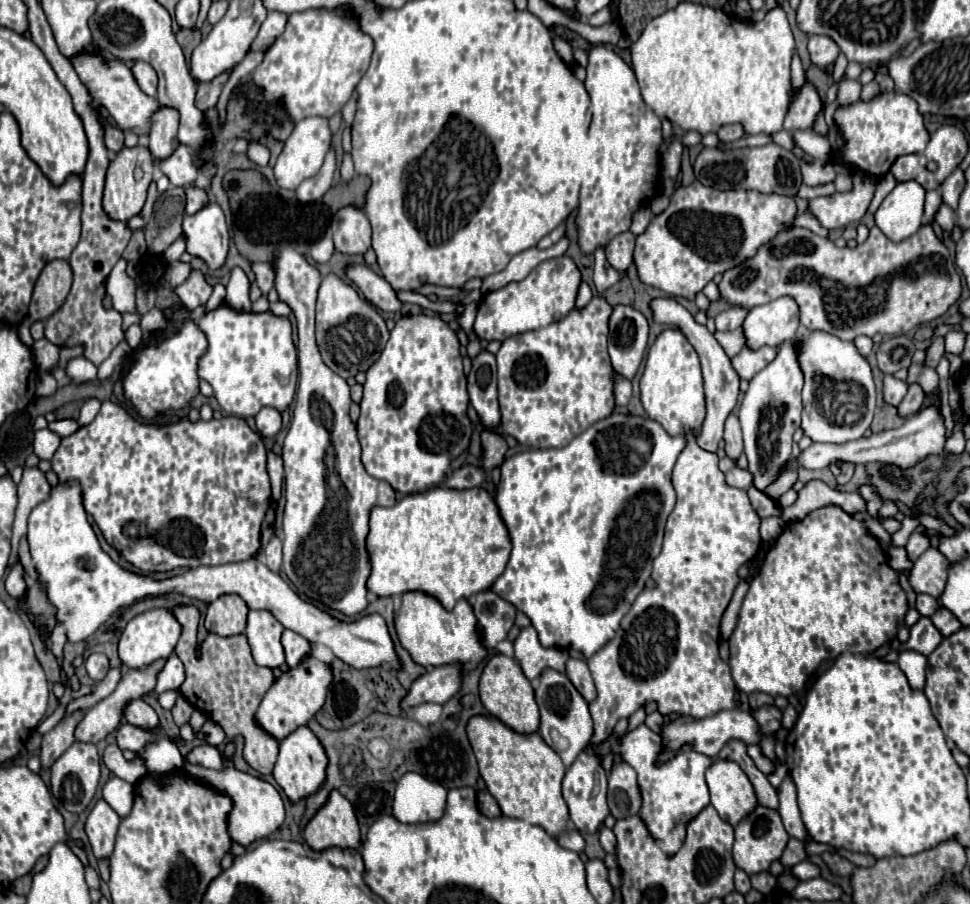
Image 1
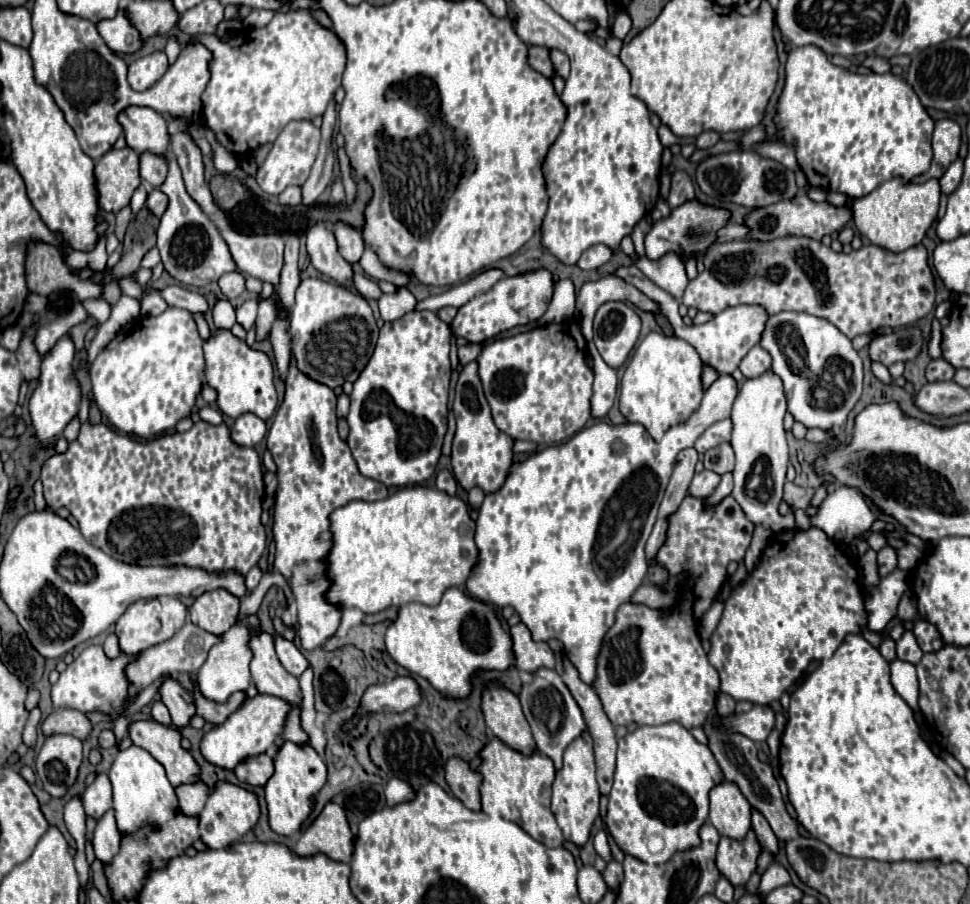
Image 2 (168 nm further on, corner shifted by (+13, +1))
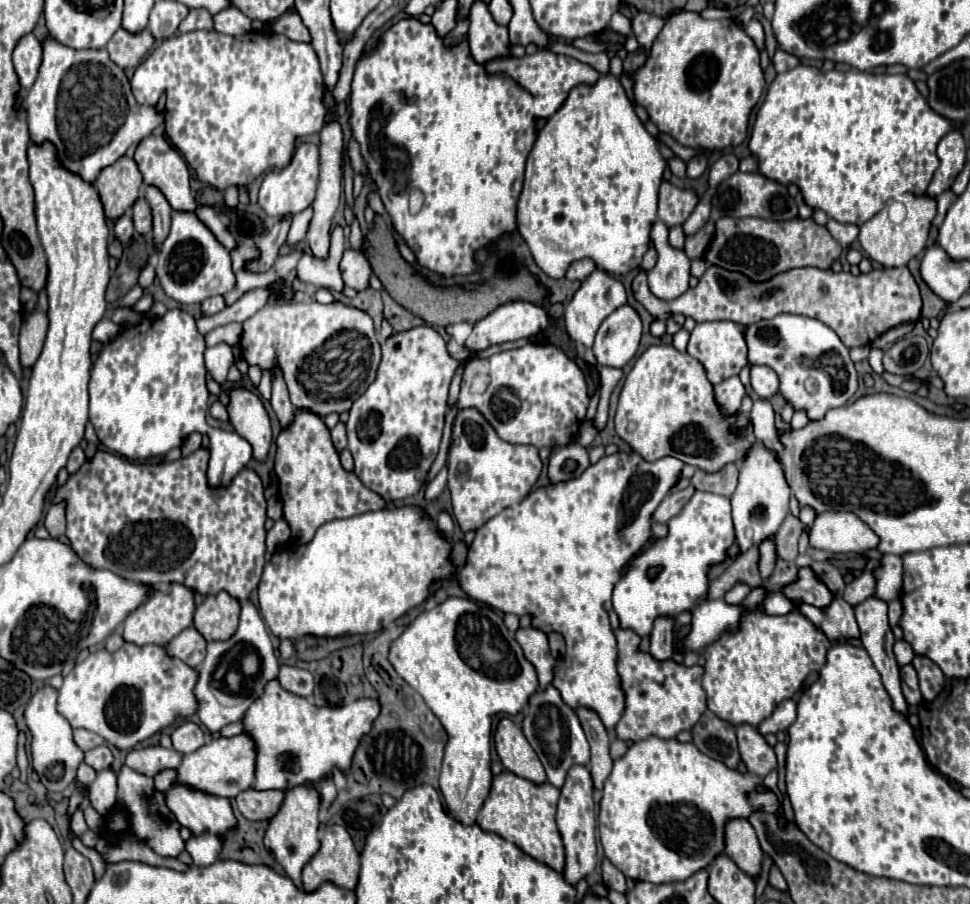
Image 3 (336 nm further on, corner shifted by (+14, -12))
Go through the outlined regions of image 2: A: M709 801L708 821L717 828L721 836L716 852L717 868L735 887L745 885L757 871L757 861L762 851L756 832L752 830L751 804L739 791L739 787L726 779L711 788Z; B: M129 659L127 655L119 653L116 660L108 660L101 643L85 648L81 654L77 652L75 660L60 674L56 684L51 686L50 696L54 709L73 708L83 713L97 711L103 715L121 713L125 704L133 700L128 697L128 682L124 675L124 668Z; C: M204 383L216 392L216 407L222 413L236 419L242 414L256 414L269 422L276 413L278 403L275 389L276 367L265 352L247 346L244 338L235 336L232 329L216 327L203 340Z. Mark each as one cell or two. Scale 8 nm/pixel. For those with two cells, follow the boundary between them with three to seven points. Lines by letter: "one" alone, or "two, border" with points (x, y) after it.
A: two, border (751, 829), (739, 839), (725, 835), (721, 836)
B: one
C: one

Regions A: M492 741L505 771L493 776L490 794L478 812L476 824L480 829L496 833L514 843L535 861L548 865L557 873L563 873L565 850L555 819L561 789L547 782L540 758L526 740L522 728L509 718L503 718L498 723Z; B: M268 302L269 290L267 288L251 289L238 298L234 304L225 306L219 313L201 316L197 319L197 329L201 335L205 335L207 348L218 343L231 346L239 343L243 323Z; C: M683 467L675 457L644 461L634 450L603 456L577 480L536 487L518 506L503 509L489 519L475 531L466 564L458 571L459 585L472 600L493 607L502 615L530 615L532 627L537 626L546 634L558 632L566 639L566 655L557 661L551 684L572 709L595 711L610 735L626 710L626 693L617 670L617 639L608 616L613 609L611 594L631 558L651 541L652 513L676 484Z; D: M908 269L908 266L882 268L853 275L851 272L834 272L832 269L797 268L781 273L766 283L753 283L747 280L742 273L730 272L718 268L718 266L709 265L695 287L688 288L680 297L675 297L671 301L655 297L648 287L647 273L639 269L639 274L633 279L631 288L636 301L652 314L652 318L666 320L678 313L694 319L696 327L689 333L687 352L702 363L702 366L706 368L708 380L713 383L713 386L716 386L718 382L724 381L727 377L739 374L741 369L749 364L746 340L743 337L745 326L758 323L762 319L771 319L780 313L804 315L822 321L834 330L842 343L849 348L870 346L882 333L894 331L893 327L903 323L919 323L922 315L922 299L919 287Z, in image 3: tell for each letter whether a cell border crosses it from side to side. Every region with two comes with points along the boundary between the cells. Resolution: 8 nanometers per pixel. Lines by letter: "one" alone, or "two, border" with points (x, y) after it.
A: two, border (505, 771), (509, 770), (532, 782), (546, 782)
B: two, border (242, 324), (236, 321), (227, 322), (215, 326), (205, 336)
C: one
D: two, border (696, 323), (704, 320), (734, 320), (744, 326)

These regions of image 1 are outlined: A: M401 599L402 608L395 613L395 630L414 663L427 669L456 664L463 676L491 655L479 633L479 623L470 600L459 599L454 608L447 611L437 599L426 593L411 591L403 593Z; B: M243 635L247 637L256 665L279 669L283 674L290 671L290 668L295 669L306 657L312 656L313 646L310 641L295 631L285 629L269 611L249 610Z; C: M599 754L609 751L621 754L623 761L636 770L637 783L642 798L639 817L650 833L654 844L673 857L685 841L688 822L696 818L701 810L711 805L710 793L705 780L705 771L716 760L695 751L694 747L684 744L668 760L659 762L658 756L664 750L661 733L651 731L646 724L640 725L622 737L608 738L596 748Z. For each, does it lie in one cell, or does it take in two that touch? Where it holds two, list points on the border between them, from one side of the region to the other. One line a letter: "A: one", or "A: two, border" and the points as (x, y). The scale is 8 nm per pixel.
A: one
B: two, border (285, 629), (281, 634), (280, 641), (284, 651), (284, 661), (290, 667)
C: one

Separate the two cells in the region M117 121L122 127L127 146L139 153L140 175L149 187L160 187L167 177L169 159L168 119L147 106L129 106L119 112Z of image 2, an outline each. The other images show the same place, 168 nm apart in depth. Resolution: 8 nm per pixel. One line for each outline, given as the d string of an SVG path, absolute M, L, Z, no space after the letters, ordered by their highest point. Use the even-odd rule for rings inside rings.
M129 106L119 112L117 121L129 148L140 155L148 151L169 156L168 119L159 112L147 106Z
M143 152L139 155L140 175L143 183L149 187L160 187L167 177L169 156Z

